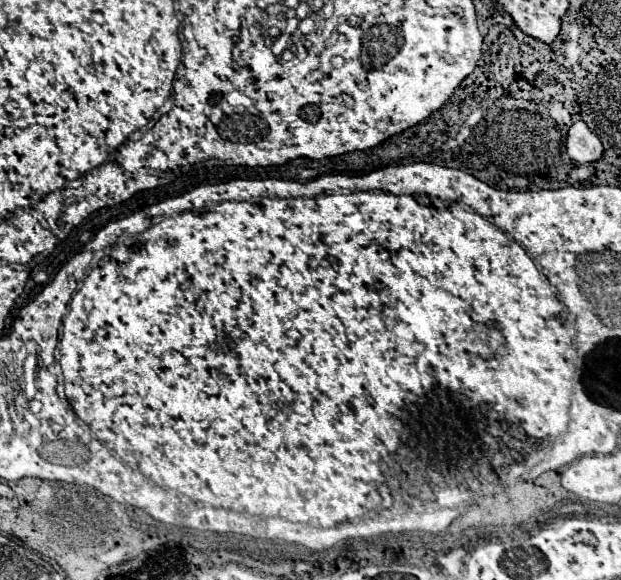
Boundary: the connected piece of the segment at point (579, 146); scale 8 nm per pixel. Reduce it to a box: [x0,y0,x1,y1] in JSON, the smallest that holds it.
[567,121,603,163]

